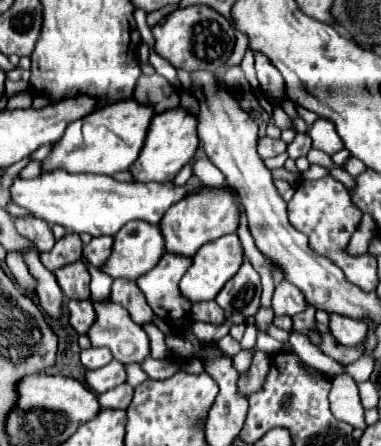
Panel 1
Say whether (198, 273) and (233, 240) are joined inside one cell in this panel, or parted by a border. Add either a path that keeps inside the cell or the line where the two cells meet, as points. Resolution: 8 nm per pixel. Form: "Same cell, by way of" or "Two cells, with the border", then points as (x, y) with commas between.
Same cell, by way of (200, 267), (211, 267)

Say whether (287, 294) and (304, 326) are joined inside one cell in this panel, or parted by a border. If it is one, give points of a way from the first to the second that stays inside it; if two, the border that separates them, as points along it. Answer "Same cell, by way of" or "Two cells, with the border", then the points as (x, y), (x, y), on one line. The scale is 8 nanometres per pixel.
Two cells, with the border (292, 316), (297, 315), (298, 313), (301, 313), (303, 310), (305, 310), (305, 308), (307, 307), (307, 303)

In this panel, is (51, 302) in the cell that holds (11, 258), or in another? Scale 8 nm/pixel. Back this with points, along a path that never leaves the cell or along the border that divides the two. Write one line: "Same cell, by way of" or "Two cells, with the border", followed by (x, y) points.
Two cells, with the border (23, 254), (24, 261), (26, 262), (26, 265), (28, 265), (30, 273), (35, 277), (35, 280), (37, 280), (36, 292), (34, 293), (34, 295)

